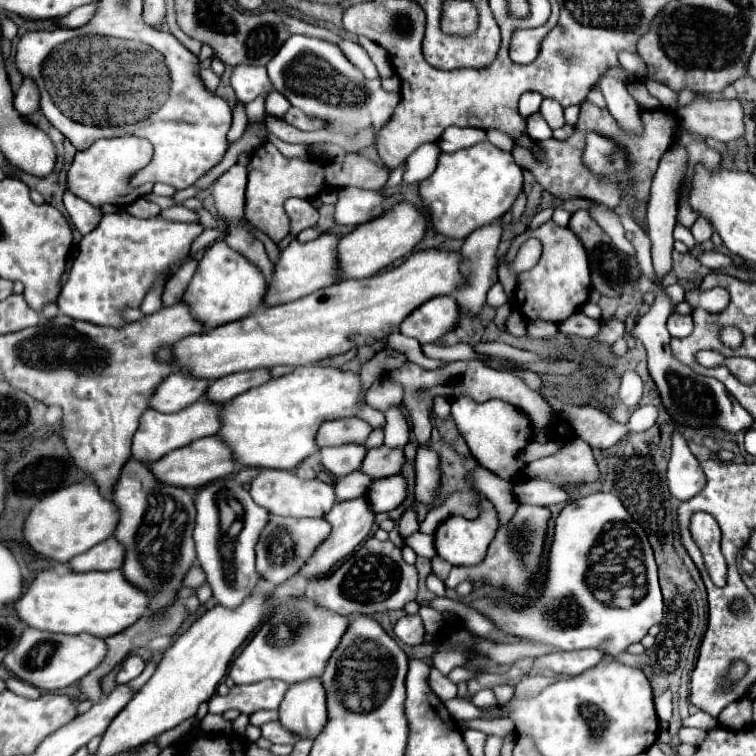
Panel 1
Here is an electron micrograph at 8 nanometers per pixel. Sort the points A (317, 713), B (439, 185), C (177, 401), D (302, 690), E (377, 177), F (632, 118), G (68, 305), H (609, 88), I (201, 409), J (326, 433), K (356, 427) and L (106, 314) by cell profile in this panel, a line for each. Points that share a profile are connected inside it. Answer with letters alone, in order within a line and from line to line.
A D
B
C
E
F H
G L
I
J K

